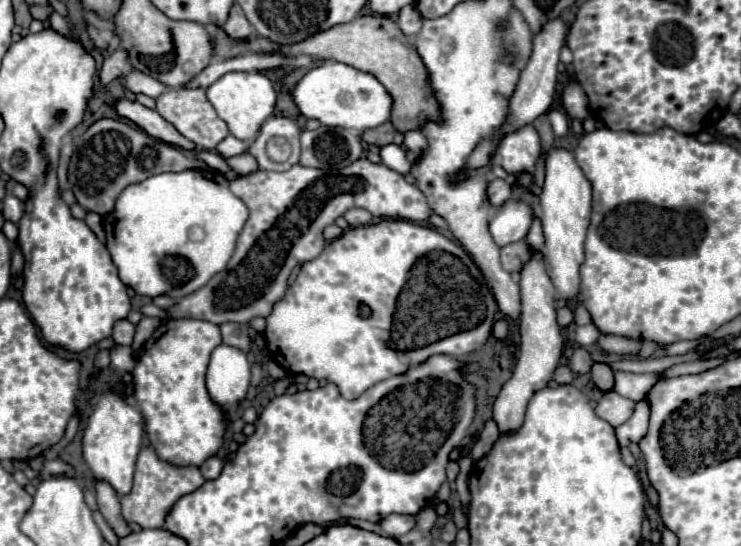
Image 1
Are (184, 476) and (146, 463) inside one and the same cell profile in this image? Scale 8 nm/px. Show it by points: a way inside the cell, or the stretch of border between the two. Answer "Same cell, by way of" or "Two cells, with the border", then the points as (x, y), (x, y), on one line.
Same cell, by way of (165, 467)

